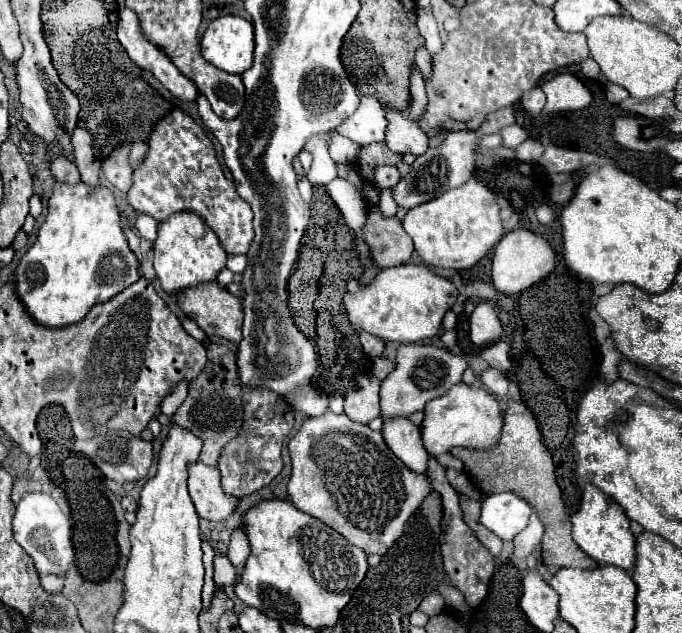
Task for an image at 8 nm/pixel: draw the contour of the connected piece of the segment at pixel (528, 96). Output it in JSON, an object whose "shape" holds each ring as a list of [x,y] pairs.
{"shape":[[[536,87],[536,89],[526,91],[526,93],[522,95],[520,105],[522,105],[522,109],[528,111],[530,115],[538,115],[538,113],[544,109],[544,101],[546,101],[546,97],[542,95],[542,89]]]}

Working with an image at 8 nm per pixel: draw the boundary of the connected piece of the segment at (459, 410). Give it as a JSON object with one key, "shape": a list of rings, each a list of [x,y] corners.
{"shape":[[[460,383],[454,385],[448,391],[448,395],[442,395],[426,403],[420,437],[424,449],[432,457],[438,457],[442,453],[448,453],[452,447],[470,447],[470,449],[494,447],[498,443],[500,425],[502,425],[502,411],[498,407],[498,401],[480,387],[468,387]]]}

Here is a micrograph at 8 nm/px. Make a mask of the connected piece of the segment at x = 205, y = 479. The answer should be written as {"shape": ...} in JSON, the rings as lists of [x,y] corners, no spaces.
{"shape":[[[200,461],[188,467],[188,493],[196,505],[196,513],[208,521],[224,521],[238,505],[238,499],[222,491],[220,471]]]}

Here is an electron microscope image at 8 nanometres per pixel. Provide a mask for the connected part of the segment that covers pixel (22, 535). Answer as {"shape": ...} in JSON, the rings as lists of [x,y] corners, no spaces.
{"shape":[[[26,493],[22,501],[16,505],[14,515],[14,539],[24,547],[24,551],[34,559],[36,571],[40,577],[44,575],[60,575],[66,577],[70,565],[74,565],[74,547],[70,539],[70,521],[60,511],[58,503],[46,493]]]}

